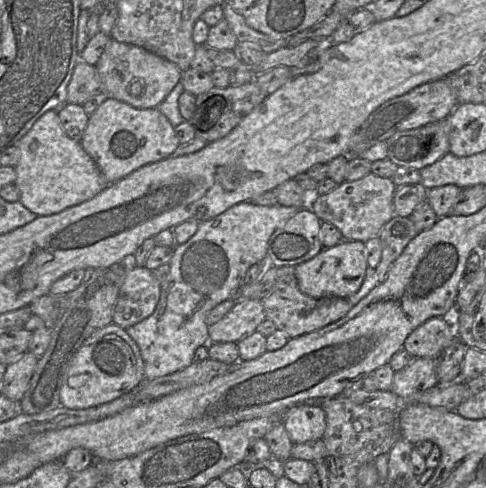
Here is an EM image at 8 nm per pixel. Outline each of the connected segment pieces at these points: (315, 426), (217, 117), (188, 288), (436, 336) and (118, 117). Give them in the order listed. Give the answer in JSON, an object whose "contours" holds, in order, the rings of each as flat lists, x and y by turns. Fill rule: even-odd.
{"contours":[[[319,403,299,404,283,414,282,424,294,444,316,441,325,433,326,413]],[[254,78,240,86,228,86,226,88,214,87,206,93,195,96,196,110,193,117,187,120,187,122,195,128,196,137,210,143,228,135,245,116,261,104,269,95,266,95],[213,100,219,101,216,102],[199,117,202,119,200,121,200,127,198,124]],[[241,202,233,205,223,213,211,218,207,221,199,222,198,229,196,233,188,239,185,243,176,245,174,247,173,256,169,262,170,272,164,282,161,283,160,299,154,310,154,312,142,320,141,322,125,329,128,335,136,342,139,347,141,357,144,362,144,378,146,380,152,380,158,377,166,376,175,372,178,372,193,363,193,356,196,349,200,346,209,344,209,333,208,325,206,323,206,316,208,313,219,303,235,298,239,292,241,285,243,284,243,279,248,271,248,269,255,263,266,261,268,241,273,234,273,232,284,223,293,217,301,208,294,206,282,206,280,204,273,206,262,206,251,202]],[[432,317,413,330,403,349,415,358,436,358,458,338,453,325,442,317]],[[105,98,89,117,80,141,107,184,113,184,142,166,170,157,180,143,174,127,156,108,137,109,114,98]]]}

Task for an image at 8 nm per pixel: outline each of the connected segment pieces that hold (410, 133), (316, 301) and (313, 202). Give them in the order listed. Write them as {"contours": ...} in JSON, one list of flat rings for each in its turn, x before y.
{"contours":[[[446,119,400,131,386,140,387,159,398,167,421,170,449,152]],[[294,266,278,267,274,290,261,301,266,319,273,321,277,329,288,333,290,338,311,333,336,322,353,307,346,298,332,296,313,298,303,293,298,285]],[[369,173,356,181,345,181,326,194,309,195,309,205,305,208,312,209,322,222,329,222,336,226,344,240,361,241,365,243,369,239,377,237,383,226,395,215,393,208,393,194,395,188,396,185,391,179]]]}

